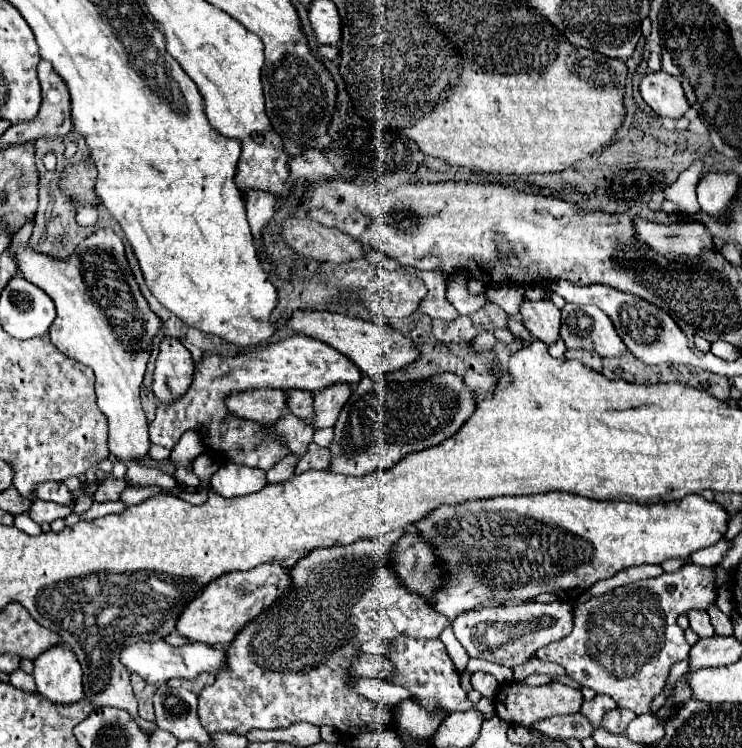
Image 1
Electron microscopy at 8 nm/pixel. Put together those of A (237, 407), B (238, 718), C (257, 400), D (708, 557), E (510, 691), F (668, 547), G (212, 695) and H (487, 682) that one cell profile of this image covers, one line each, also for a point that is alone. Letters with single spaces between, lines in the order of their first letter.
A C
B G
D
E
F
H

